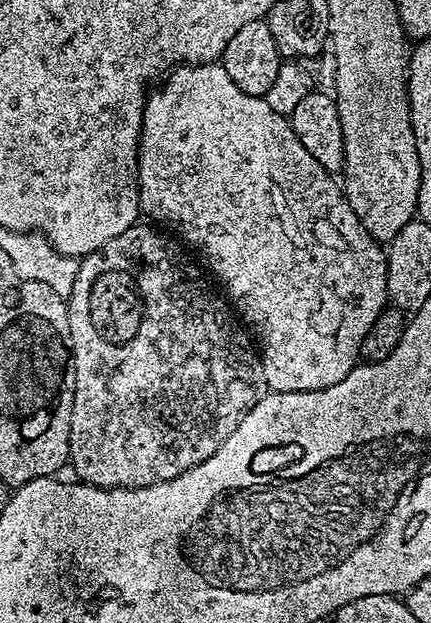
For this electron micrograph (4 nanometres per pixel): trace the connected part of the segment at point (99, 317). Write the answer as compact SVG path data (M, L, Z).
M142 226L130 227L124 233L120 233L120 237L108 241L91 255L85 256L78 264L76 281L71 283L72 293L66 299L70 326L68 342L74 380L69 466L74 467L75 473L78 474L75 476L81 482L90 483L93 487L147 487L153 483L163 483L180 477L180 473L208 461L208 457L212 457L212 453L216 453L216 449L220 449L220 445L224 445L224 441L232 437L236 425L240 425L240 421L244 421L244 417L248 417L250 410L268 394L259 352L252 346L251 336L240 326L229 302L209 282L206 284L202 280L203 272L197 266L194 268L161 235L163 234L161 230L153 226L150 226L151 228Z

